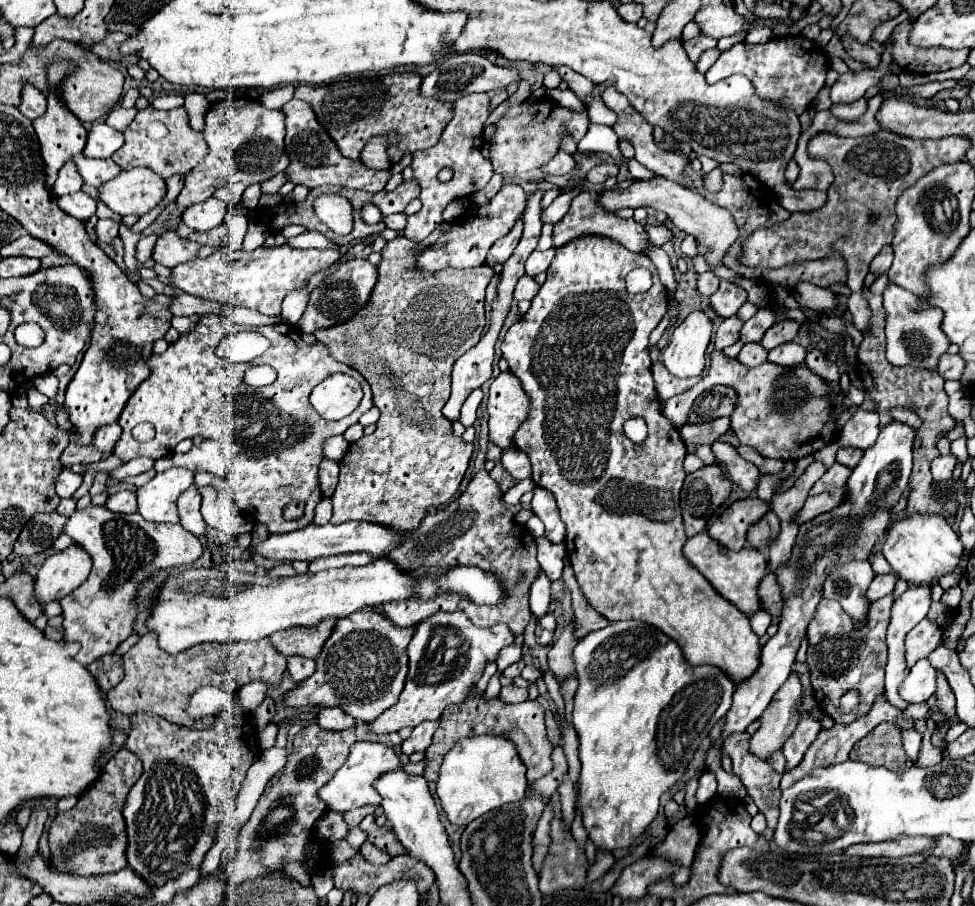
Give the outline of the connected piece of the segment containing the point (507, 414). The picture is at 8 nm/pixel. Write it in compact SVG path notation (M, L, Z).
M510 371L500 373L488 393L490 441L502 451L514 449L514 433L528 419L528 413L530 397L522 391L520 379Z

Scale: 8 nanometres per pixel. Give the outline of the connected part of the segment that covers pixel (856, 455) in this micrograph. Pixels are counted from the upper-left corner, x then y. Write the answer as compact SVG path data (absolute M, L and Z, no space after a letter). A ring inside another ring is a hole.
M838 449L836 461L846 465L846 467L850 467L850 469L854 469L862 455L864 455L864 451L860 451L860 449Z

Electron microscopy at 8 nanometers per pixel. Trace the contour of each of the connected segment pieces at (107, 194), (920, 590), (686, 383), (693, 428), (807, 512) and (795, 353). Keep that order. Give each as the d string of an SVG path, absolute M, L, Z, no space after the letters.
M148 167L124 171L100 187L100 199L120 215L142 217L150 213L166 195L166 181Z
M908 587L906 593L902 597L898 597L892 605L892 619L888 625L888 633L886 633L886 643L888 643L888 665L886 665L886 699L896 705L896 709L904 711L908 707L908 701L904 701L898 695L898 689L902 685L902 679L908 675L908 667L904 663L904 635L914 629L928 613L930 609L930 587Z
M654 363L652 365L652 375L654 375L654 381L656 381L656 391L658 391L658 397L660 399L670 399L674 395L690 389L694 383L698 383L702 376L680 378L674 377L672 373L668 373L664 363Z
M720 417L716 421L708 421L708 423L698 423L698 425L684 425L680 431L680 437L684 439L686 445L712 445L714 441L720 439L722 433L726 433L730 429L730 417Z
M838 489L838 491L832 491L832 493L820 493L820 495L814 495L814 497L808 497L804 507L796 513L796 519L794 523L796 525L802 525L810 519L814 519L816 515L824 513L824 511L830 511L832 507L836 507L840 503L840 499L844 499L844 489Z
M786 343L786 345L780 345L780 347L774 347L770 353L768 353L768 361L772 363L778 363L778 365L784 365L784 367L794 367L794 365L800 365L804 363L804 357L806 357L806 349L798 343Z

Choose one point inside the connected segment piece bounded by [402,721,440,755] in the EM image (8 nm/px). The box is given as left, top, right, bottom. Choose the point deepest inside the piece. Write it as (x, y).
(421, 737)

